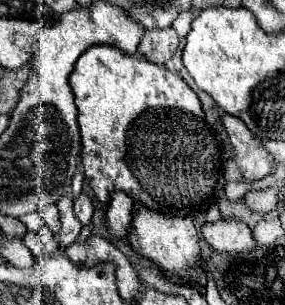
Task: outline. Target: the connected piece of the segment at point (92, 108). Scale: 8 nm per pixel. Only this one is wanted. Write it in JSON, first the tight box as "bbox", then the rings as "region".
{"bbox":[70,46,224,216],"region":[[[92,46],[78,58],[70,74],[70,88],[78,108],[84,176],[102,208],[108,206],[116,190],[122,190],[148,210],[166,216],[196,216],[224,194],[224,142],[206,122],[198,96],[178,74],[144,58],[126,56],[112,46]]]}

